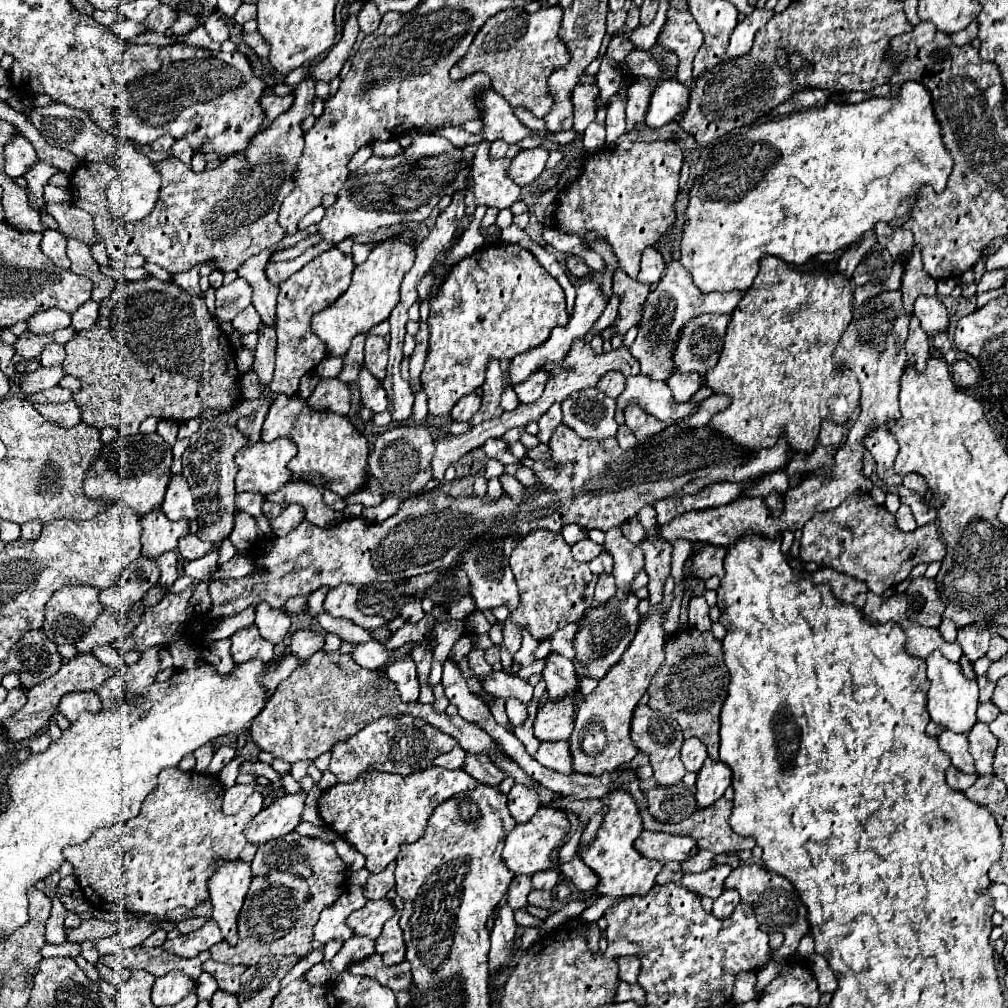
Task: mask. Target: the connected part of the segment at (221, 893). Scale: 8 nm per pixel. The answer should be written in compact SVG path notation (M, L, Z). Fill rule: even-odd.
M240 859L232 863L216 863L216 869L208 879L212 919L218 923L224 939L230 945L238 941L236 919L242 909L246 891L250 887L250 879L252 879L250 863Z

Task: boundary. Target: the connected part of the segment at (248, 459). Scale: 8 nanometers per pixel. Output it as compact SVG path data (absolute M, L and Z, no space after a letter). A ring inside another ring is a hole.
M276 439L272 443L258 441L248 449L238 451L236 493L254 491L270 495L280 491L292 477L286 463L296 455L290 439Z

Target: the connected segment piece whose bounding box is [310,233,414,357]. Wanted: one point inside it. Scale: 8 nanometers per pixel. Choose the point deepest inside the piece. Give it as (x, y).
(373, 293)

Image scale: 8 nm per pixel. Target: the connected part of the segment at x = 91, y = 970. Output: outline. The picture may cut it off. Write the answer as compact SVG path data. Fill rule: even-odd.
M77 956L74 958L74 960L77 965L79 965L79 967L84 970L89 979L94 982L98 982L102 979L95 965L88 963L82 956Z

